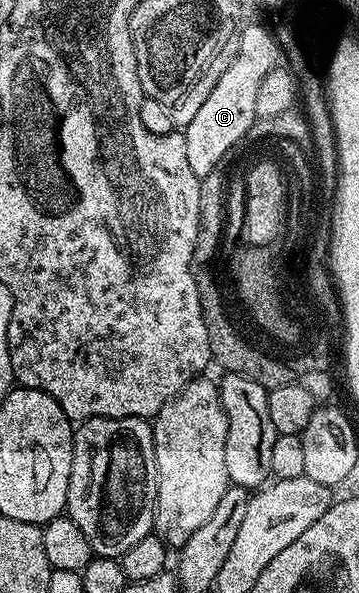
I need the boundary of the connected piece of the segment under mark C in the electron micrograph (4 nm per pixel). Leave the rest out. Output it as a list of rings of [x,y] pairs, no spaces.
[[[244,24],[241,35],[239,36],[239,46],[237,47],[237,55],[233,59],[233,63],[229,63],[229,67],[225,67],[225,75],[221,75],[221,79],[217,79],[217,83],[213,87],[213,91],[209,91],[209,99],[205,99],[205,103],[201,103],[201,107],[197,110],[197,115],[193,115],[193,119],[189,119],[189,123],[182,130],[185,139],[185,152],[189,158],[189,167],[195,169],[195,173],[202,178],[207,178],[210,173],[216,172],[220,168],[223,156],[238,143],[244,136],[250,134],[251,128],[256,121],[255,112],[257,111],[257,91],[261,91],[261,83],[265,79],[265,75],[269,75],[269,71],[273,71],[281,61],[281,46],[277,40],[276,34],[271,33],[263,25]]]

